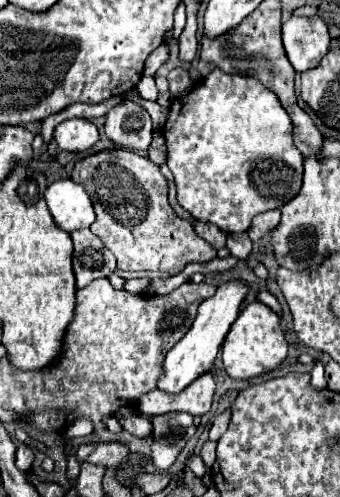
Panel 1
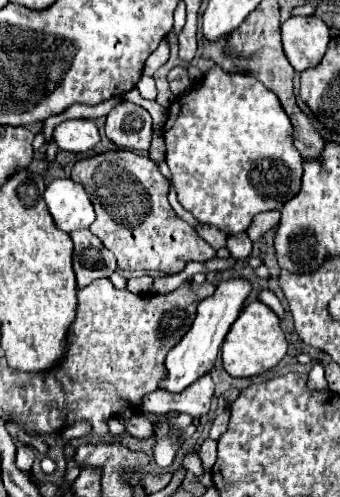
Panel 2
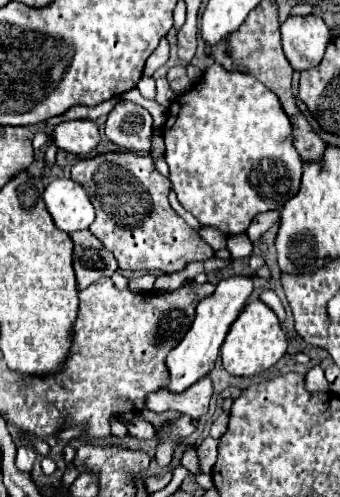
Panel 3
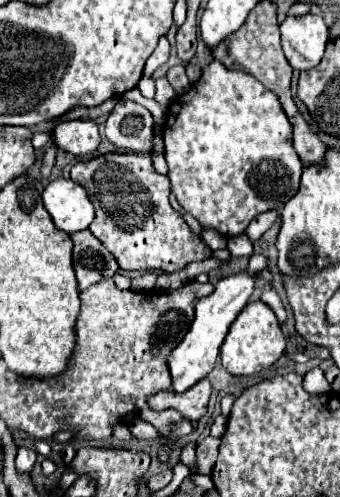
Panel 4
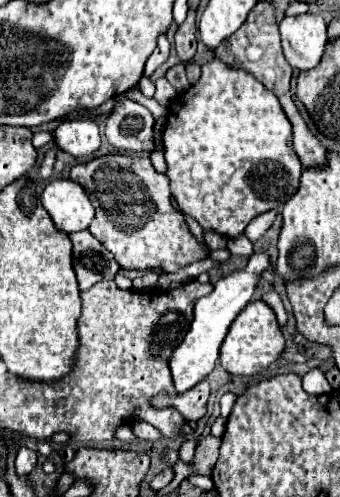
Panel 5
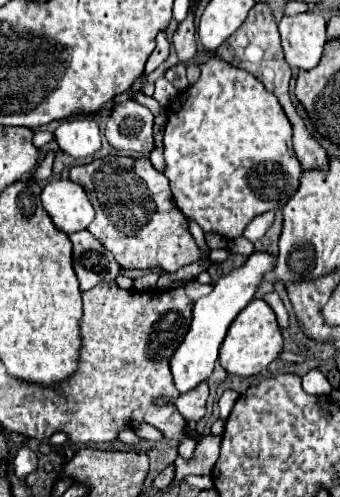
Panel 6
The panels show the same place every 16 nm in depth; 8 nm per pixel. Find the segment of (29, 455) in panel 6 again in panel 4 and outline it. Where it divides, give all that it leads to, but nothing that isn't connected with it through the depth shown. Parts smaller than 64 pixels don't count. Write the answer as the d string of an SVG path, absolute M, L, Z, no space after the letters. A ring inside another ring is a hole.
M18 448L18 454L16 454L16 470L20 472L20 474L30 474L32 472L32 468L34 468L34 464L36 464L36 452L34 450L30 450L30 448Z

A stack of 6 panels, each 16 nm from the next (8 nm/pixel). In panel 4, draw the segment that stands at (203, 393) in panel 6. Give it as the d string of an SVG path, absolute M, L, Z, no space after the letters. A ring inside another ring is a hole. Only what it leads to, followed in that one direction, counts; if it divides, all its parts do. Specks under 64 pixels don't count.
M200 380L198 384L194 384L190 390L182 394L164 394L164 392L156 394L148 400L148 404L150 408L156 408L156 410L160 410L162 406L168 406L178 410L188 420L200 420L206 414L210 392L212 392L210 382Z

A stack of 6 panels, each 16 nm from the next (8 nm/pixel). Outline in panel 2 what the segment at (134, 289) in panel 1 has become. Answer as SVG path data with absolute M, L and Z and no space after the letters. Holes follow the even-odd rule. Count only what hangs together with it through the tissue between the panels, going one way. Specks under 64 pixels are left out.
M144 276L128 280L126 289L134 294L146 293L152 286L153 278Z

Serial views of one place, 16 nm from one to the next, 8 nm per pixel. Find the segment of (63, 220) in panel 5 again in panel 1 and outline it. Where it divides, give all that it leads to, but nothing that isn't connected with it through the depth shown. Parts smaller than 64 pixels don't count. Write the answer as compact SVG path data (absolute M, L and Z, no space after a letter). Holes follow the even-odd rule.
M70 178L52 182L44 192L44 200L54 222L64 232L90 228L94 222L94 206L90 196L86 194L84 186L72 182Z

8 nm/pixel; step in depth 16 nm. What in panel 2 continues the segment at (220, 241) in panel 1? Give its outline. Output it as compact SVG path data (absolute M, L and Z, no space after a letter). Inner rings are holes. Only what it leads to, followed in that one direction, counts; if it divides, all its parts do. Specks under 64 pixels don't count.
M198 226L198 234L200 234L200 238L204 238L214 250L226 248L226 234L220 232L218 228L214 228L214 226Z

